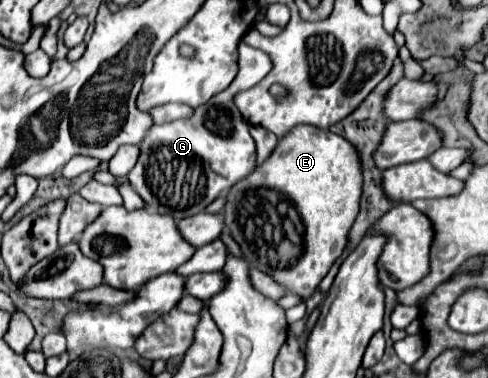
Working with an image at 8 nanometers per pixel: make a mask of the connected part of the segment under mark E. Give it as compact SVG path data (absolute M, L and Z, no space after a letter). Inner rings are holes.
M297 126L279 140L263 166L229 190L223 216L251 268L269 272L289 292L309 298L347 246L347 234L359 214L361 186L361 156L349 140L331 130ZM287 198L301 220L301 236L291 246L287 246L285 226Z

